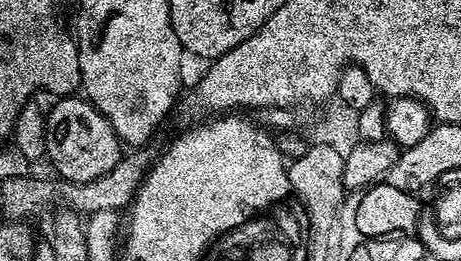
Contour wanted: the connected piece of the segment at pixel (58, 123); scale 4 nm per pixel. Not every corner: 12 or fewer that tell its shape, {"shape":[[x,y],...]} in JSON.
{"shape":[[79,94],[46,113],[46,159],[68,184],[121,158],[109,122]]}

